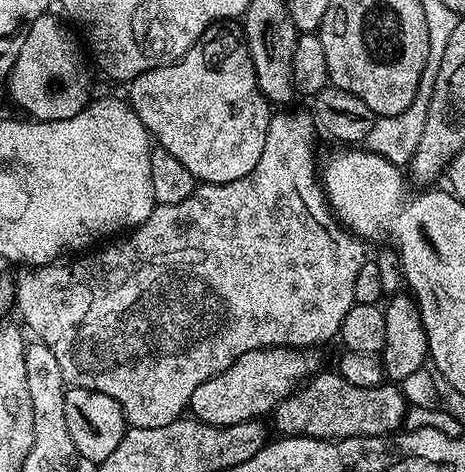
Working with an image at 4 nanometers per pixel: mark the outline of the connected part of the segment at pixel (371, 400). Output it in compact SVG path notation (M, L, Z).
M335 370L326 371L313 375L276 406L274 420L281 436L335 441L391 435L401 430L406 400L399 386L388 381L378 387L350 385Z

